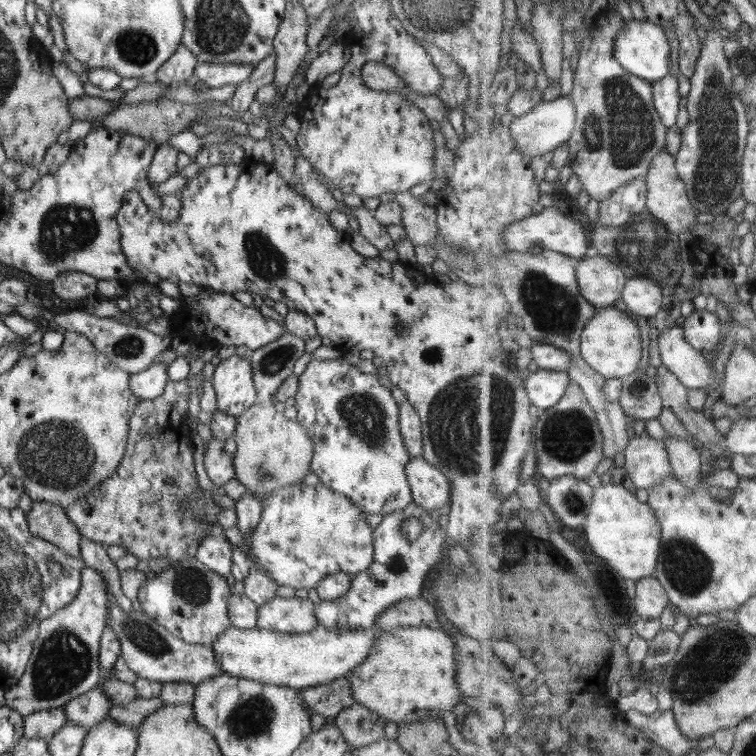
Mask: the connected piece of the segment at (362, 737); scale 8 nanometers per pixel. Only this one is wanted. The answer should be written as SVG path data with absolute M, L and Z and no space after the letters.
M355 702L337 714L335 725L350 749L353 749L386 738L384 734L386 722L387 720L377 712Z

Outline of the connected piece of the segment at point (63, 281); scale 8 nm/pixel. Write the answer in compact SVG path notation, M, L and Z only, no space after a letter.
M66 271L60 273L51 283L56 296L74 303L77 298L92 295L97 290L98 281L82 271Z

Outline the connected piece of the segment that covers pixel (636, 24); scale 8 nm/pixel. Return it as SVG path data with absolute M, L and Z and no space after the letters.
M630 20L619 34L617 42L618 60L634 74L656 82L672 74L672 42L664 25L645 20Z

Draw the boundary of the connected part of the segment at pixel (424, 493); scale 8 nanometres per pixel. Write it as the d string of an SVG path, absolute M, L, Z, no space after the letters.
M422 456L411 458L404 472L413 500L418 506L431 511L451 501L451 483L448 478Z

